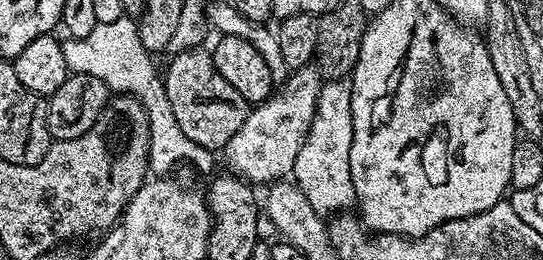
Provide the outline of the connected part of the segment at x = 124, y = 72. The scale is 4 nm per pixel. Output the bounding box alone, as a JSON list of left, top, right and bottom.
[62,16,214,175]

